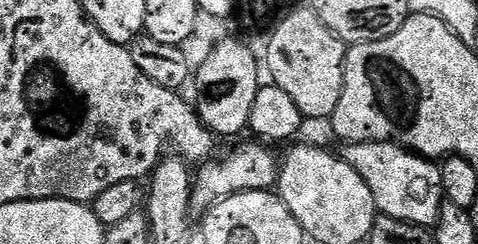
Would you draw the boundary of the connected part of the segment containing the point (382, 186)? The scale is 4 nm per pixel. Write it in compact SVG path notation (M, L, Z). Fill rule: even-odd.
M345 143L342 157L346 165L350 165L362 181L366 181L370 193L374 193L379 214L419 227L435 228L440 207L446 200L440 168L433 160L417 155L406 147L399 147L397 143Z

